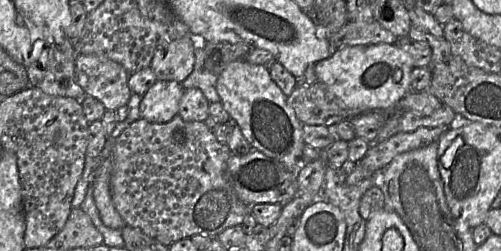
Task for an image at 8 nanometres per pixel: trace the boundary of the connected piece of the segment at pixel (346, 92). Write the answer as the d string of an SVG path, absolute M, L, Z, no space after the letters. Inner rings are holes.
M377 44L377 45L356 45L345 46L334 52L329 58L317 62L314 66L314 73L317 77L317 82L325 85L327 90L338 100L340 100L345 106L350 109L360 110L362 112L370 111L388 111L393 107L396 107L398 102L410 91L411 72L414 68L411 56L397 47L395 44Z

